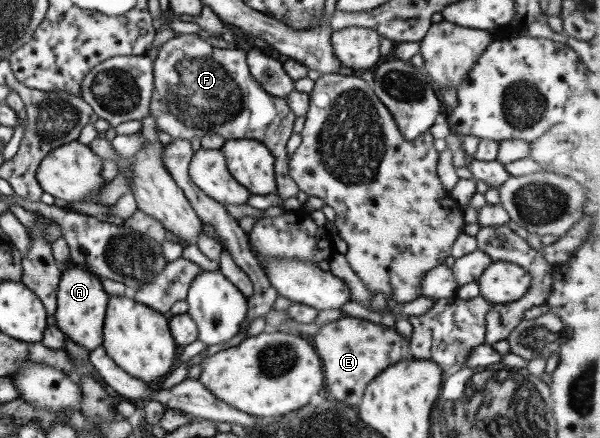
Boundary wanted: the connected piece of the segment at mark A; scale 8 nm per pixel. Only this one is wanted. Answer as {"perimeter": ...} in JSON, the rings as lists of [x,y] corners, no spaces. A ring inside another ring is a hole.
{"perimeter":[[[75,264],[72,267],[67,267],[60,273],[56,289],[55,326],[65,338],[69,337],[74,344],[81,346],[88,352],[97,350],[102,344],[102,323],[104,322],[108,298],[97,275]]]}

